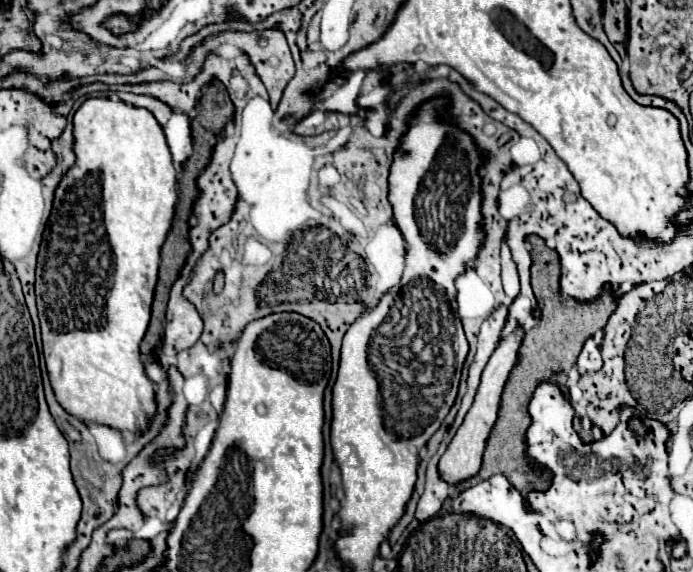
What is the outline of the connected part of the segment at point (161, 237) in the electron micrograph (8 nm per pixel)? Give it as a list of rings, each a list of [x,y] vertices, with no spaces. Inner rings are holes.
[[[88,99],[82,103],[82,107],[74,115],[74,151],[76,151],[76,163],[74,167],[64,175],[56,197],[54,197],[54,209],[48,221],[48,227],[44,231],[44,241],[40,245],[40,259],[36,269],[36,301],[38,301],[38,315],[42,325],[42,345],[44,345],[44,359],[50,375],[50,385],[54,389],[54,395],[58,403],[68,411],[72,417],[84,421],[84,423],[98,423],[112,427],[120,433],[132,433],[142,435],[146,433],[150,421],[156,417],[156,391],[154,383],[146,375],[144,361],[140,357],[140,343],[146,335],[146,329],[150,325],[150,313],[152,313],[152,301],[154,301],[154,289],[158,283],[158,265],[160,265],[160,249],[172,229],[174,219],[174,207],[178,199],[176,189],[176,169],[172,165],[172,157],[162,133],[162,127],[154,119],[154,115],[146,109],[132,107],[128,103],[116,101],[116,99]]]

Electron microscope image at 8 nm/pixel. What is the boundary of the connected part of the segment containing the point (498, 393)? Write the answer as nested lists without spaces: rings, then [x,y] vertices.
[[[522,327],[514,329],[514,333],[510,333],[510,337],[506,341],[498,343],[496,351],[492,353],[488,365],[482,371],[480,387],[476,391],[476,397],[474,397],[474,403],[472,403],[468,415],[464,417],[464,423],[460,425],[458,433],[450,441],[450,445],[444,451],[444,455],[440,457],[438,473],[440,473],[440,479],[446,481],[448,485],[458,485],[464,479],[470,479],[470,477],[474,477],[480,471],[482,453],[484,453],[484,447],[486,447],[486,439],[488,439],[488,435],[490,435],[490,431],[492,431],[492,427],[496,423],[496,417],[498,417],[498,407],[500,407],[500,397],[502,397],[504,385],[508,381],[508,375],[510,375],[512,367],[518,361],[518,347],[520,347],[520,341],[516,339],[518,335],[524,335]]]

